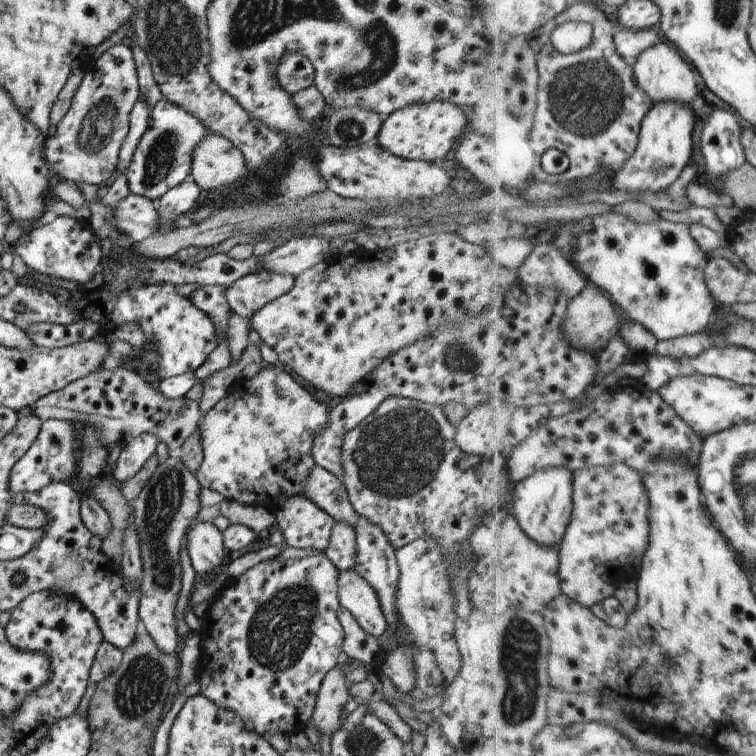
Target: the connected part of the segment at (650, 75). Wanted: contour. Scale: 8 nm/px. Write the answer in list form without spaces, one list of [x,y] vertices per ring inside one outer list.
[[[660,42],[658,46],[644,51],[642,57],[633,67],[636,70],[636,78],[643,90],[648,90],[656,103],[658,102],[680,102],[680,104],[695,105],[694,100],[698,98],[698,80],[692,70],[692,66],[684,60],[684,54],[673,43]]]

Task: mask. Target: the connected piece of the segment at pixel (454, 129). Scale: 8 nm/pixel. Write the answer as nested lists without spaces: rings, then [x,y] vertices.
[[[433,100],[404,106],[389,114],[382,122],[375,143],[384,147],[389,154],[429,163],[440,163],[450,157],[458,138],[465,132],[467,118],[461,107],[452,102]]]

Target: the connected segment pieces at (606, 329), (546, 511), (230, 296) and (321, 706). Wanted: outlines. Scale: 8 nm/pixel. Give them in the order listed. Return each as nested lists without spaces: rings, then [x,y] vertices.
[[[588,280],[588,288],[571,301],[571,305],[568,308],[566,316],[566,340],[568,346],[574,346],[578,350],[592,350],[592,352],[598,352],[600,355],[608,346],[612,344],[612,341],[616,337],[622,334],[622,328],[620,327],[620,316],[618,316],[618,310],[614,306],[614,301],[605,290],[602,290],[592,280]]]
[[[565,466],[548,468],[514,485],[513,513],[519,519],[522,528],[532,540],[544,546],[559,548],[567,537],[575,509],[575,471]]]
[[[257,271],[236,280],[225,289],[225,294],[232,311],[250,321],[268,302],[286,294],[294,281],[295,278],[288,274]]]
[[[342,655],[338,664],[324,677],[311,716],[312,728],[330,738],[336,734],[336,730],[340,730],[340,726],[344,726],[347,719],[345,706],[350,699],[350,683],[344,676],[344,666],[352,662],[348,659],[348,656]]]

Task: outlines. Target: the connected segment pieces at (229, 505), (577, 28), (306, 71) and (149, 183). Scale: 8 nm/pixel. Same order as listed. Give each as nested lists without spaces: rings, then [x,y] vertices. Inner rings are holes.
[[[232,499],[220,502],[220,515],[224,515],[232,525],[247,526],[257,535],[267,529],[274,529],[275,513],[258,505],[245,505]]]
[[[568,21],[560,24],[550,39],[562,54],[576,54],[594,42],[595,26],[587,21]]]
[[[302,52],[284,54],[280,64],[275,66],[275,80],[291,95],[312,85],[314,77],[315,68]]]
[[[163,98],[150,111],[148,128],[140,139],[134,158],[126,170],[125,175],[130,192],[156,202],[170,188],[180,186],[191,174],[194,149],[198,146],[198,142],[203,141],[209,133],[199,118]]]

